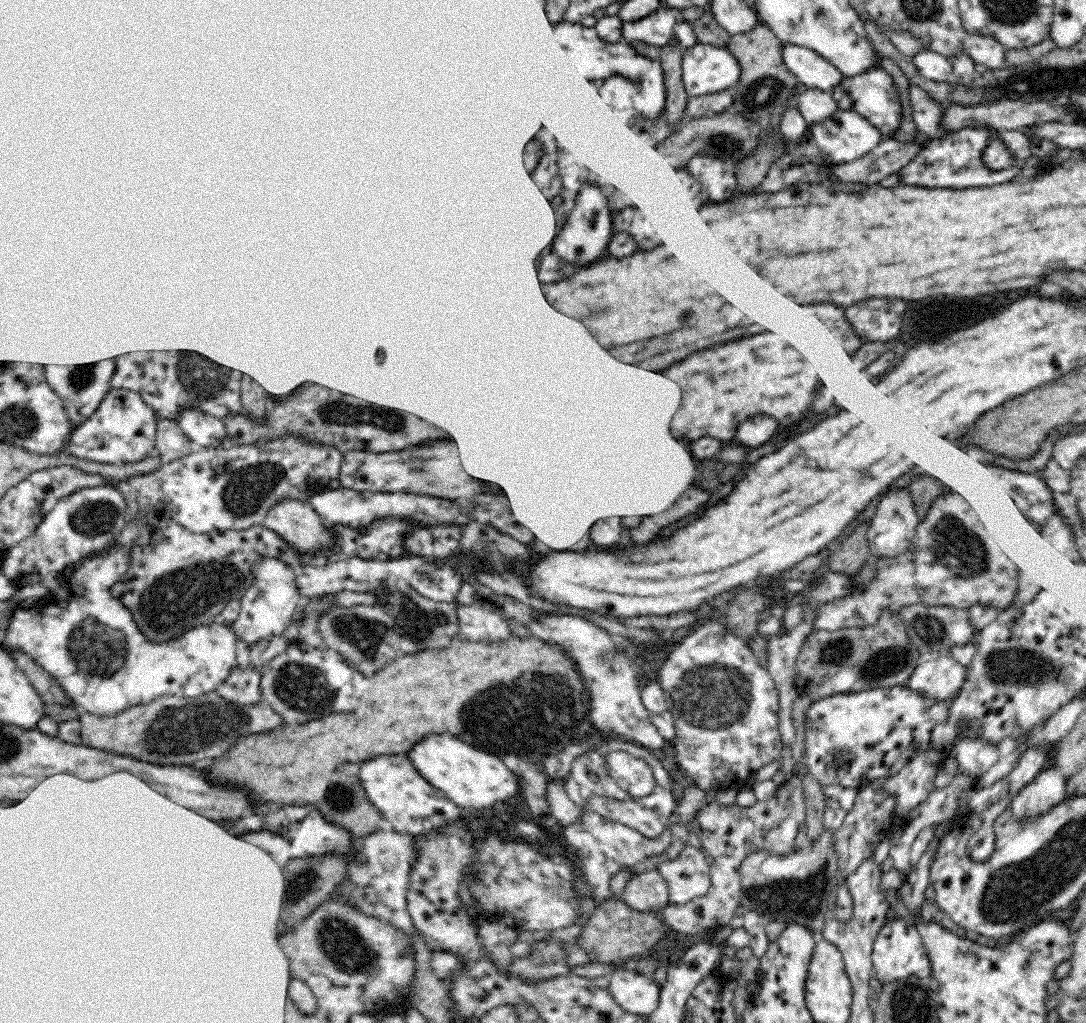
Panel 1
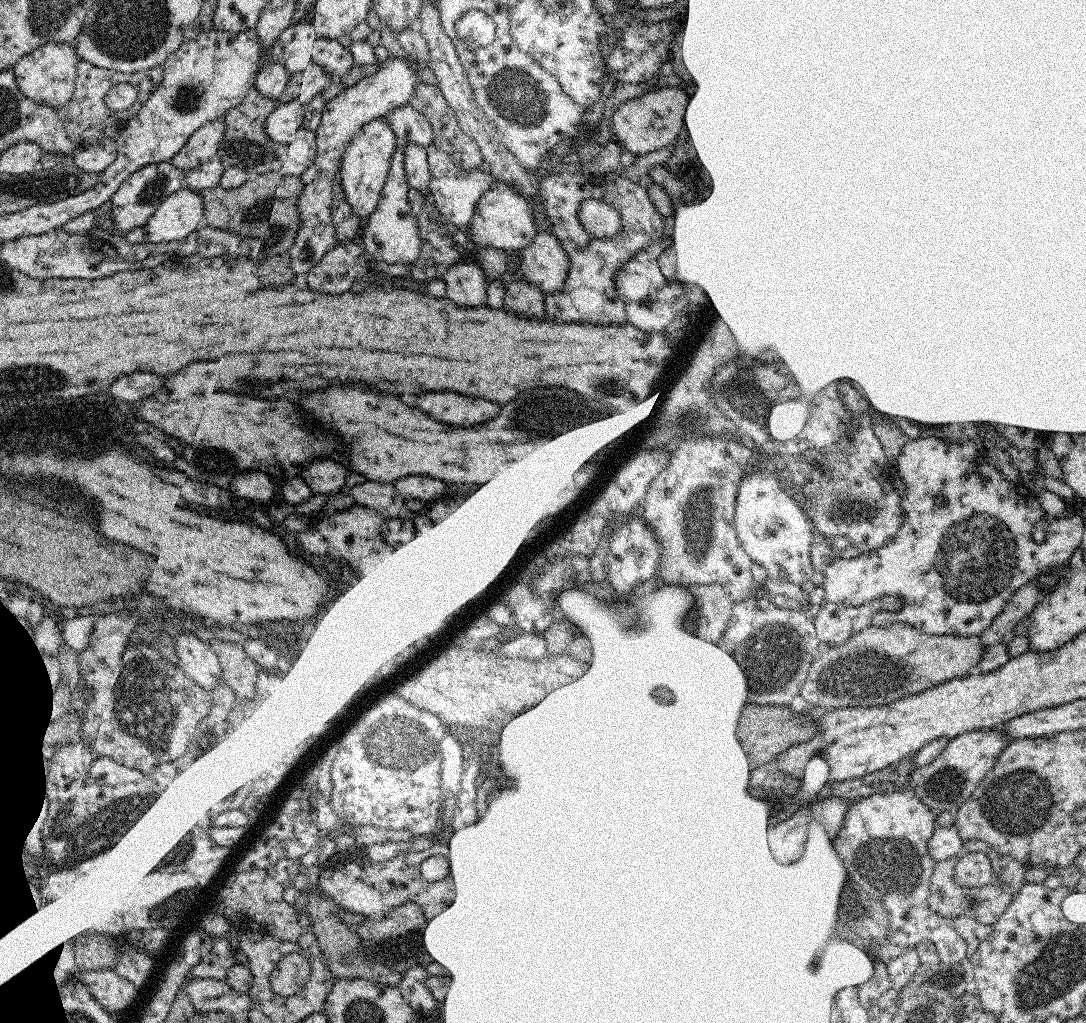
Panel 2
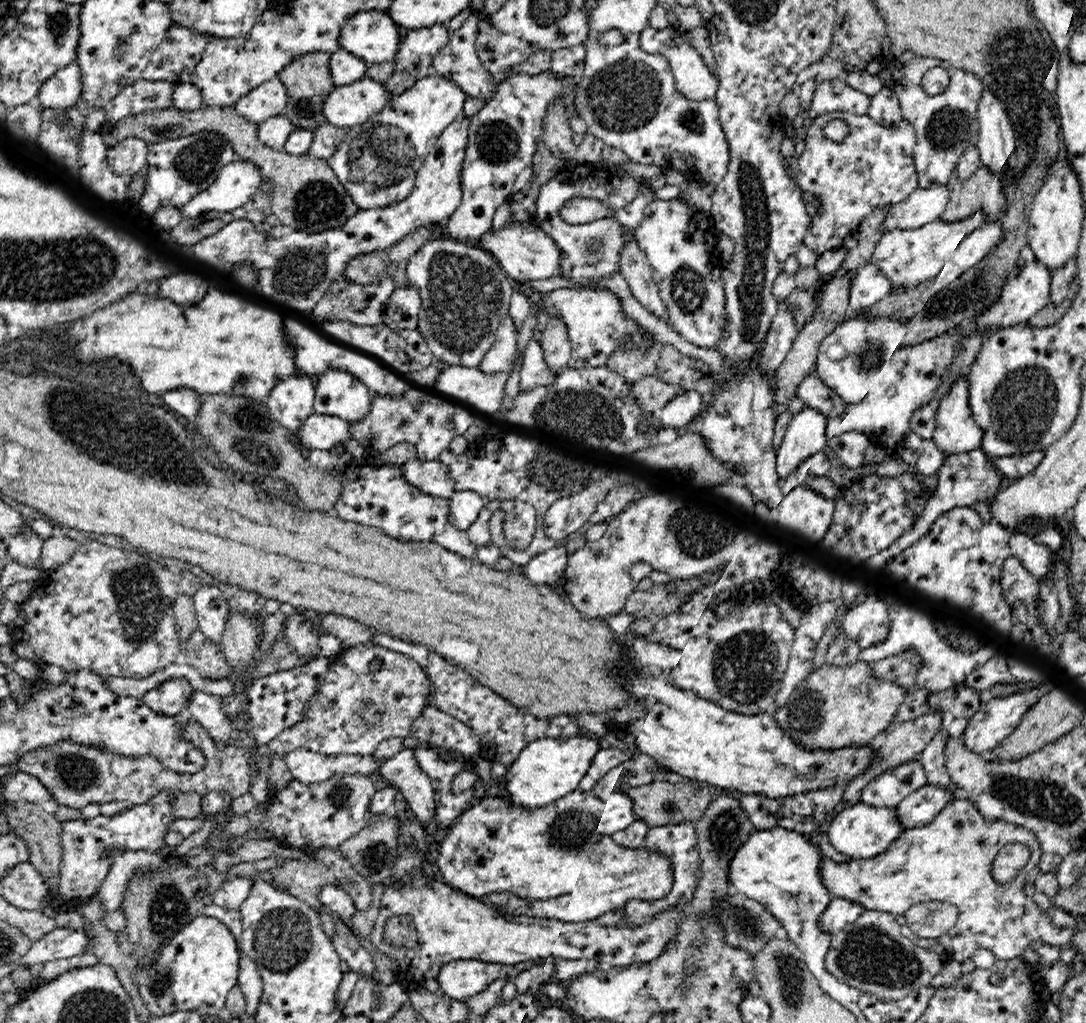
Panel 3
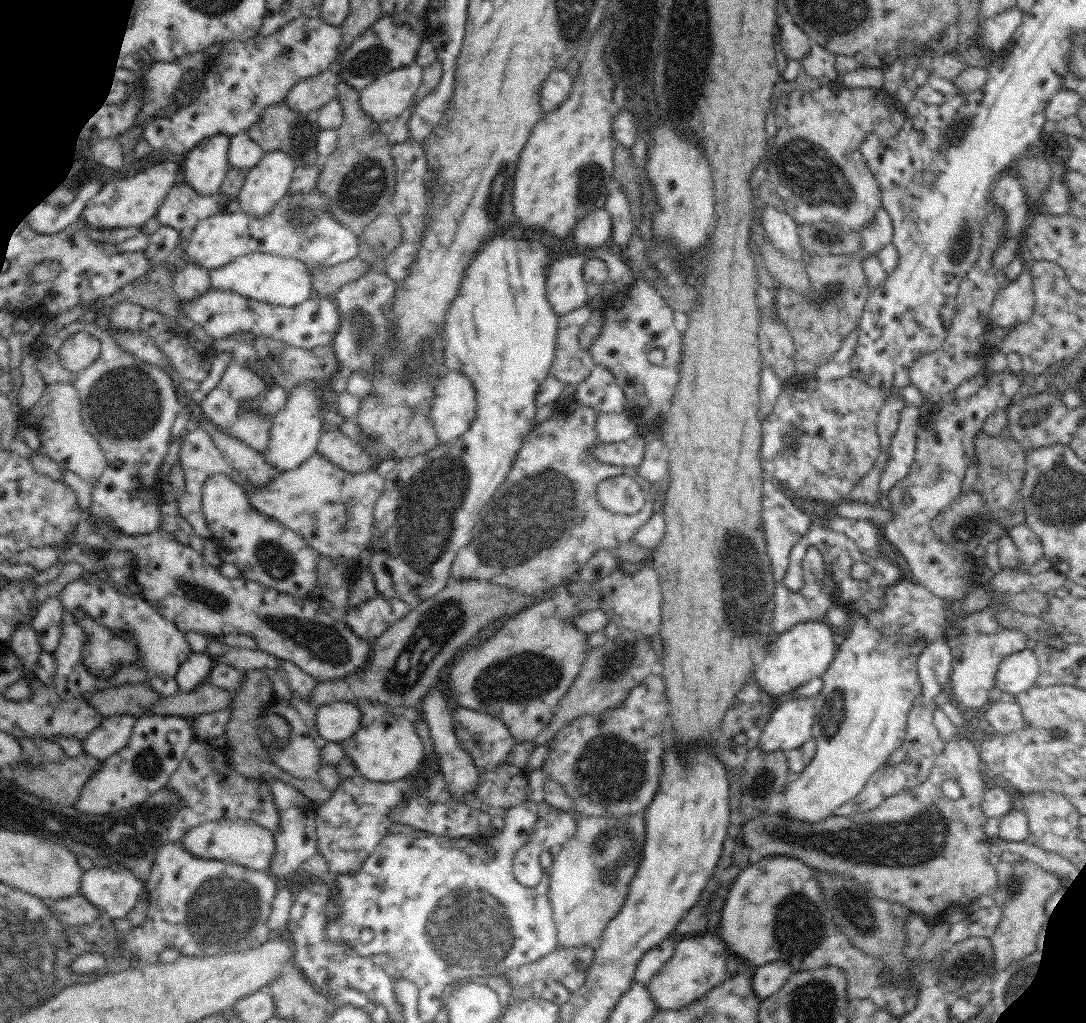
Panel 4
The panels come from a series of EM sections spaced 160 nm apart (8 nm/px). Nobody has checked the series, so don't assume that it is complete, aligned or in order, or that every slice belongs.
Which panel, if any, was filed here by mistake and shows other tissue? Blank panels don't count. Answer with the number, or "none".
none

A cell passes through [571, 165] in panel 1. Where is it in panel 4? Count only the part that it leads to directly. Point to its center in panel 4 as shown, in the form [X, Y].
[262, 276]

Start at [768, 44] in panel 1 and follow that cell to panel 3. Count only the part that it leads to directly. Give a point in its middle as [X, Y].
[307, 78]

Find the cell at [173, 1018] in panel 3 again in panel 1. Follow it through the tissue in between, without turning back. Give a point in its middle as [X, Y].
[857, 942]

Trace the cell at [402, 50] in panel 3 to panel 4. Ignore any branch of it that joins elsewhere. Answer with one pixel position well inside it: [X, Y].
[182, 208]

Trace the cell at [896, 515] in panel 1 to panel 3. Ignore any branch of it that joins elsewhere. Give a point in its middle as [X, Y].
[210, 604]

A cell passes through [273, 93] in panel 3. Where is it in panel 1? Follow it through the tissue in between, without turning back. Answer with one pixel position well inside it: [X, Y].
[810, 68]

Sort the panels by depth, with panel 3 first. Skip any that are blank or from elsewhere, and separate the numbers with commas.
3, 4, 2, 1

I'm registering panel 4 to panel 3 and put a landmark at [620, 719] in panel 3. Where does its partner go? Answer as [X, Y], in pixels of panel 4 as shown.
[738, 683]

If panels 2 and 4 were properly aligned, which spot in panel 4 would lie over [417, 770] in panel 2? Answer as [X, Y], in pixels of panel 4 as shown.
[812, 463]

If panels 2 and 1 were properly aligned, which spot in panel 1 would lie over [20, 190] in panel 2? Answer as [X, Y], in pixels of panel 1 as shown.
[1003, 88]

